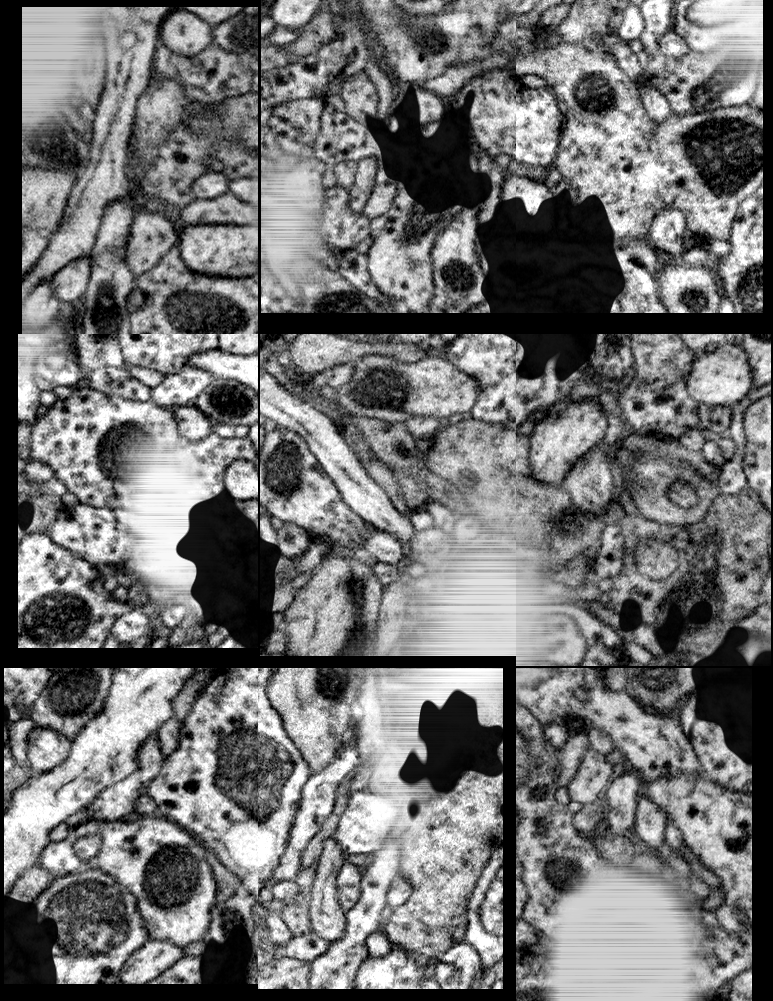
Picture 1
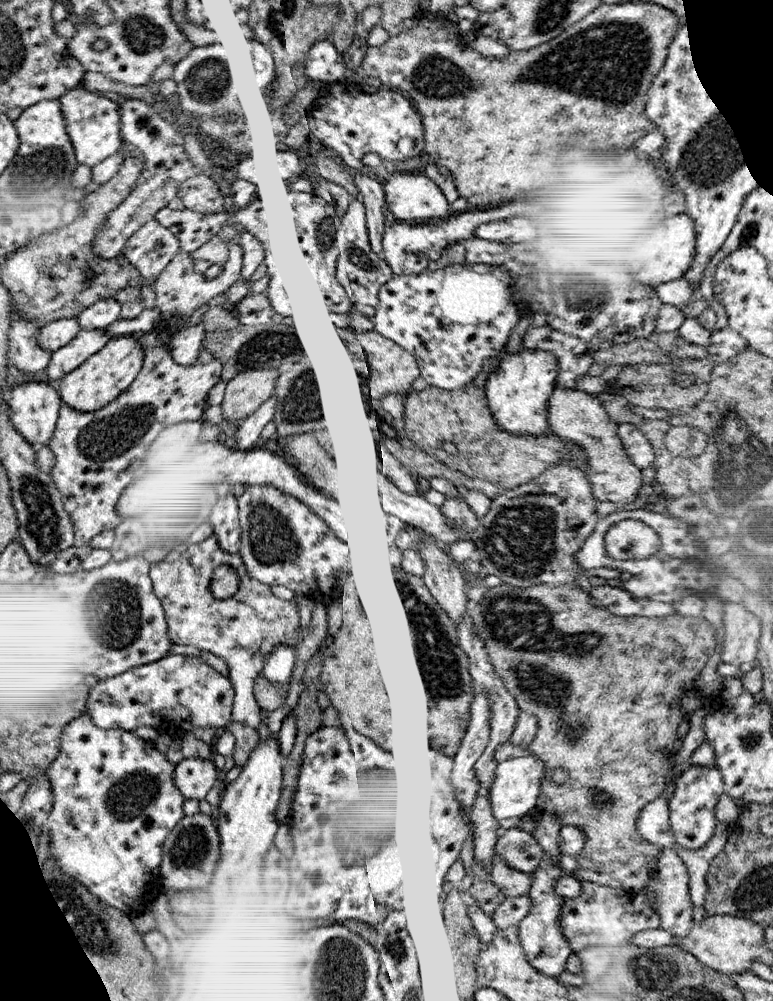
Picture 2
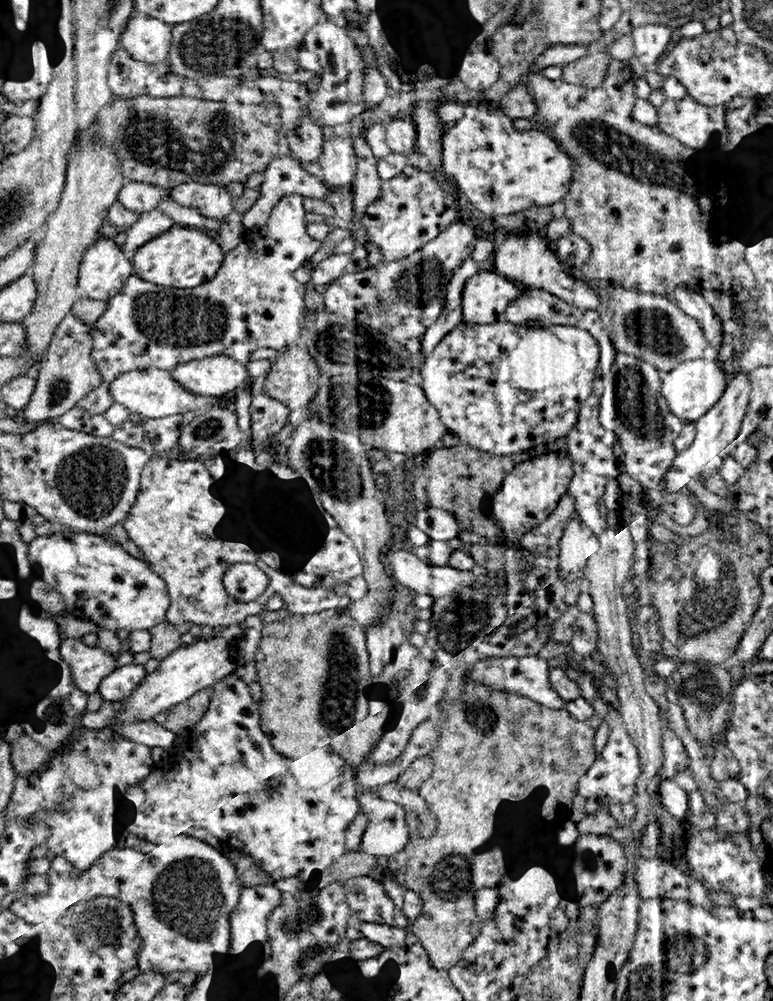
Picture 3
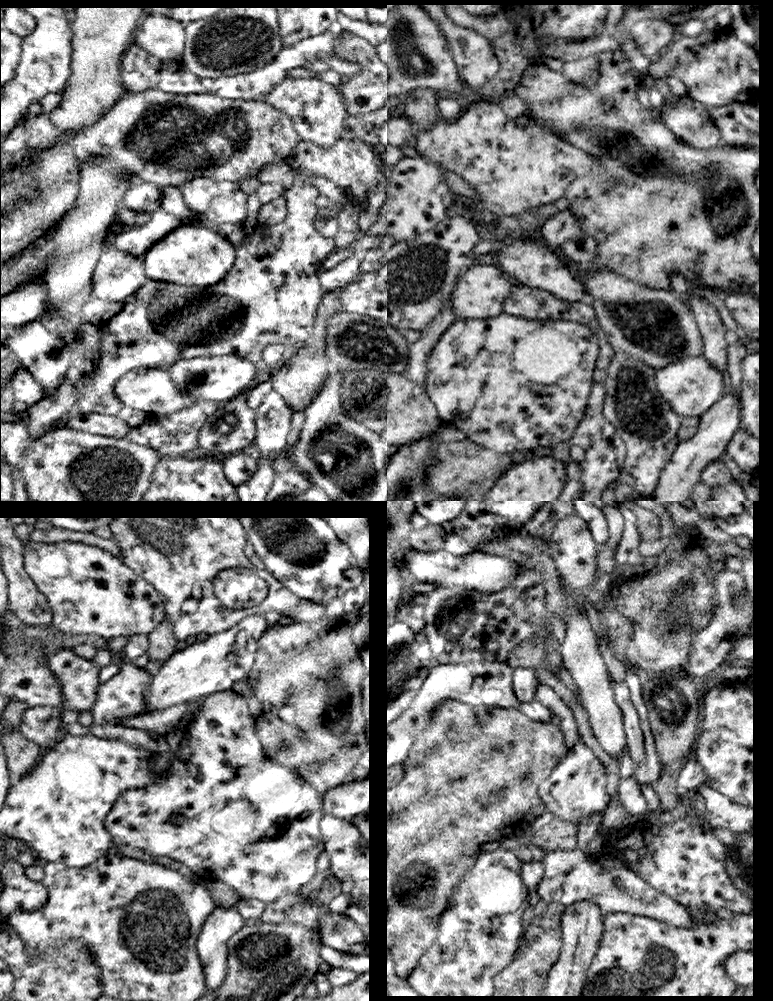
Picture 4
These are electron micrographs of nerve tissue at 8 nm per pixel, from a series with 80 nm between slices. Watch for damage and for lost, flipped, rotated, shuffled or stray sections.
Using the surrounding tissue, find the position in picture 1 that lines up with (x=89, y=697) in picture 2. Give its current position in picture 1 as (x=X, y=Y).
(x=62, y=514)

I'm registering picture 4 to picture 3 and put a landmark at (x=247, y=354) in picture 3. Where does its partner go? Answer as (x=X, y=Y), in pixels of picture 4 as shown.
(x=261, y=351)

